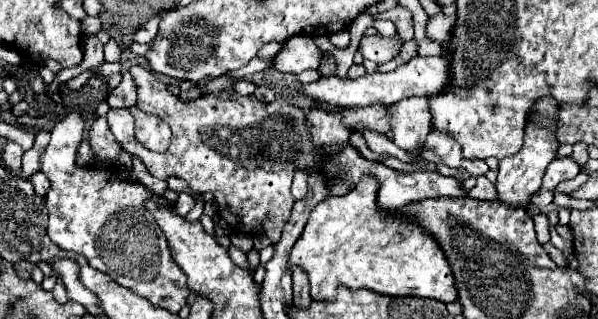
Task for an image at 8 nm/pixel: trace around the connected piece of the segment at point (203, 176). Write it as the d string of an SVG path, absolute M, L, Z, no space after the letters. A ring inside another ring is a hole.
M133 65L129 73L137 85L137 109L161 117L171 127L173 139L165 153L153 153L135 139L131 113L127 109L110 108L106 118L115 139L123 145L125 151L137 155L153 177L181 177L189 183L193 193L213 193L215 203L219 205L219 215L237 233L265 235L271 239L271 243L277 243L295 203L291 195L291 181L295 171L309 173L315 167L319 167L319 175L327 183L331 197L353 191L361 177L369 175L377 179L377 203L385 209L401 207L411 201L429 197L465 195L455 177L445 177L437 171L401 173L379 161L365 159L351 143L343 143L339 153L315 151L305 111L285 99L263 103L255 95L245 97L235 91L221 91L221 95L201 95L195 101L183 101L169 93L165 83L157 79L149 69Z

